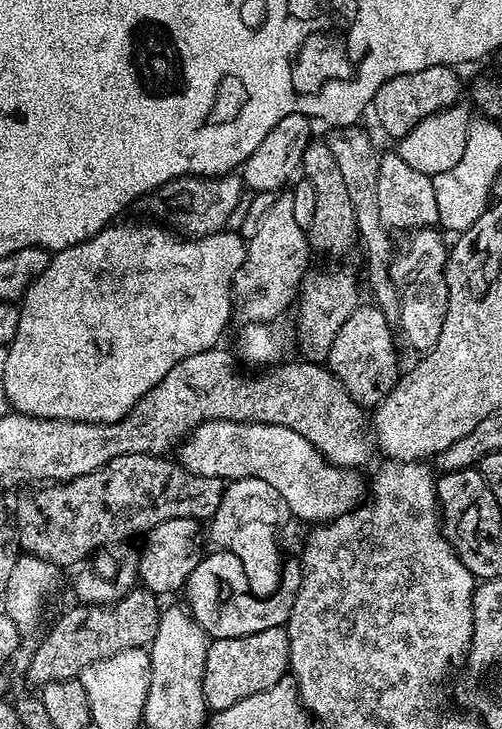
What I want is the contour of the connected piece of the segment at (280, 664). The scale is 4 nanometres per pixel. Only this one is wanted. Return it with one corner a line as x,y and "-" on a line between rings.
287,627
258,630
258,634
246,634
242,638
222,638
212,640
206,654
206,670
202,674
202,694
206,698
212,712
221,712
234,702
242,702
242,698
250,698
250,694
258,694
258,690
270,690
279,680
285,679
289,671
288,655
290,642

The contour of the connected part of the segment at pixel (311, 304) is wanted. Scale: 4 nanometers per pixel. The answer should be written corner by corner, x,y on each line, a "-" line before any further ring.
340,264
337,268
315,268
306,272
294,304
296,344
307,363
324,364
330,354
330,346
334,346
334,338
338,338
338,330
342,330
346,318
350,318
362,303
362,284
360,280
360,284
356,281
356,272
348,264

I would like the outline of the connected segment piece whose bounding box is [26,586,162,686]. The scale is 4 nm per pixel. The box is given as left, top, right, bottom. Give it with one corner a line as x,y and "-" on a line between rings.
143,586
133,588
113,604
80,604
75,607
57,618
56,625
29,655
26,675
37,686
75,680
86,666
102,658
114,658
114,654
122,654
122,650
147,649
154,634
158,634
162,604
155,592
149,592

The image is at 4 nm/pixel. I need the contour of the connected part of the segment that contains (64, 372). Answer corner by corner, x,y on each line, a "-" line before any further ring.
113,222
109,224
108,227
103,228
98,234
94,234
94,238
90,238
86,242
78,242
66,250
55,253
55,255
49,259
46,270
42,270
42,274
38,274
38,278
28,288
28,292
20,304
18,334
14,334
14,342
8,345
6,349
6,355
8,355
8,357
4,360
4,396
12,403
11,407
15,409
15,411
21,412
22,415
36,416
39,420
83,420
85,424
113,424
124,417
124,415
128,413
147,392
154,390
154,386
158,386
158,382
162,382
162,378
166,378
166,374
170,374
170,370
174,370
174,366
178,362
182,362
182,358
190,358
190,354
198,354
202,350
210,350
221,343
220,335
227,330
228,319
233,319
234,316
233,276
238,268
242,266
243,259
246,258
247,250
245,248
245,237
241,235
239,231
225,230
223,232
215,232
209,236
177,238
167,227
161,226
159,223
156,223
157,225
120,223
121,222

